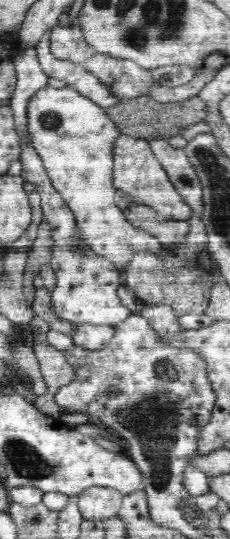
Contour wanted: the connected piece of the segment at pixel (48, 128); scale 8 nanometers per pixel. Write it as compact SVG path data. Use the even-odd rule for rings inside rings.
M46 86L28 101L27 132L31 145L41 156L52 186L63 195L65 203L75 214L76 227L83 233L88 246L97 255L112 260L121 273L137 252L161 253L165 246L159 239L133 227L114 202L113 147L124 134L123 128L99 104L80 95L71 86L62 89Z

